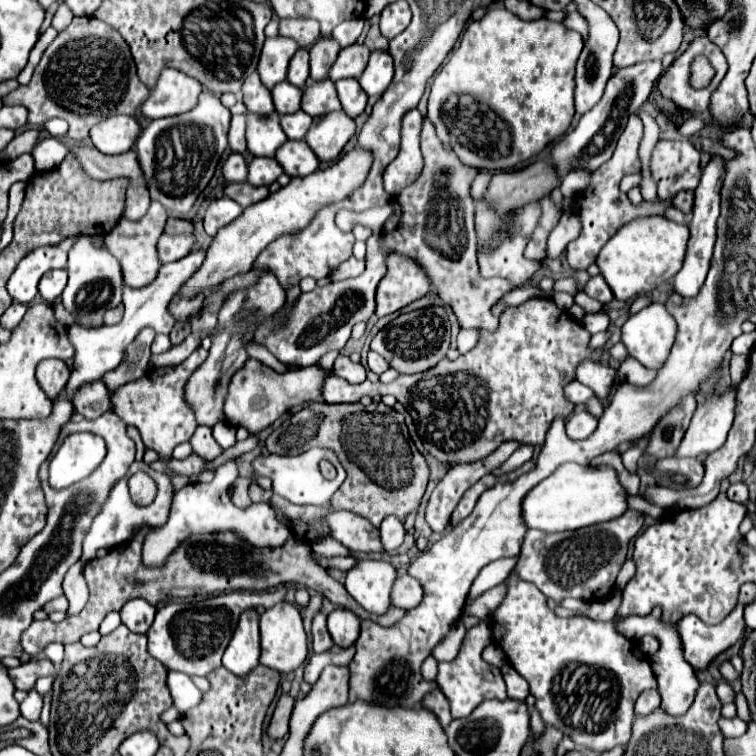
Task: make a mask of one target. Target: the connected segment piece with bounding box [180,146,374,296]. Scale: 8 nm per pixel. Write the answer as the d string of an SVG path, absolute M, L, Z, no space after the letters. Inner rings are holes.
M356 146L354 150L346 152L332 166L328 166L324 170L318 170L318 172L314 172L310 176L304 176L304 178L292 178L288 186L270 194L266 200L246 208L238 216L238 220L230 222L226 228L222 228L218 232L218 236L214 236L214 240L212 240L212 244L206 252L204 264L180 288L180 292L184 296L194 296L198 292L206 292L208 288L216 288L218 284L222 284L222 280L226 280L230 276L236 276L238 272L248 272L250 264L254 264L258 254L268 244L272 244L276 238L294 236L294 234L302 232L304 228L310 226L310 220L314 220L318 210L322 210L328 204L350 198L352 192L364 184L368 172L370 172L372 160L374 160L374 156L372 156L370 150L366 150L362 146Z

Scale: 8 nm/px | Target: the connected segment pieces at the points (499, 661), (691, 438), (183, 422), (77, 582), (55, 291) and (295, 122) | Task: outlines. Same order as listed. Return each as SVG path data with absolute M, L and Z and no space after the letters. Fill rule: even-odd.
M490 644L490 646L486 646L484 648L484 652L482 652L482 656L484 656L484 660L486 662L490 662L492 666L502 666L502 664L506 664L506 656L504 656L504 652L502 650L498 650L494 644Z
M728 390L724 396L700 400L690 428L686 430L682 444L676 450L676 458L696 458L700 454L716 452L724 442L734 420L736 390Z
M198 348L182 364L168 366L168 368L156 368L148 372L146 376L120 386L110 396L112 412L120 416L126 424L136 426L140 430L144 446L156 450L162 458L170 458L172 450L178 444L188 442L198 426L194 410L188 406L188 402L184 402L184 386L190 374L206 360L206 356L208 352L204 348Z
M76 562L66 572L66 578L64 578L64 594L70 602L68 616L78 614L88 600L88 588L86 588L86 582L84 582L84 576L82 576L82 566L84 566L84 562Z
M50 270L50 272L46 272L42 276L42 280L40 280L40 286L38 286L42 298L48 304L54 304L60 298L60 294L62 294L62 290L66 286L66 280L68 280L66 270Z
M298 110L294 114L286 114L280 118L280 126L290 140L302 140L306 136L310 124L312 124L312 118L302 110Z

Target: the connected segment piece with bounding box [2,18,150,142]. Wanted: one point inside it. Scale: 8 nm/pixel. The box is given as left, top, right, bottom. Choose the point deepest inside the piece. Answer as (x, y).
(87, 74)

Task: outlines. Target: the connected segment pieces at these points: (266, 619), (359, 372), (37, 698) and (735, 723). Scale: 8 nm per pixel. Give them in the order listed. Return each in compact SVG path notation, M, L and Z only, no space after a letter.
M278 602L272 608L266 608L260 614L260 640L262 640L262 656L260 664L278 672L294 672L308 656L308 638L302 626L302 616L298 606L290 602Z
M338 356L336 362L334 362L334 374L352 382L352 384L358 384L358 382L364 382L366 380L366 370L362 364L354 364L350 362L348 356Z
M32 688L26 698L20 702L20 714L26 720L38 720L40 718L40 710L42 710L42 696L36 692L36 688Z
M738 716L736 718L720 718L718 726L720 726L724 738L738 738L746 732L746 722L740 720Z

